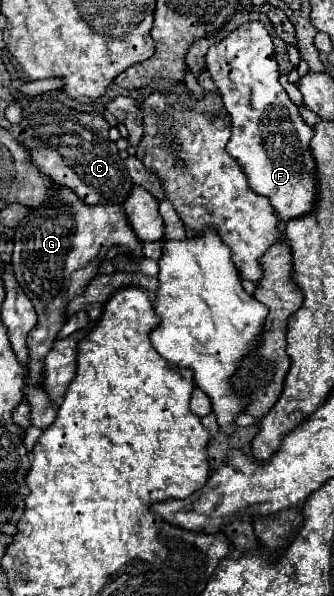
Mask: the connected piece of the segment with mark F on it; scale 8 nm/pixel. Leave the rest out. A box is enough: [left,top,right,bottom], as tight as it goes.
[206,21,314,219]

